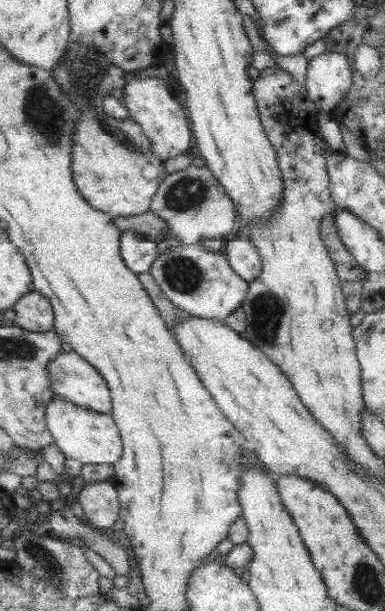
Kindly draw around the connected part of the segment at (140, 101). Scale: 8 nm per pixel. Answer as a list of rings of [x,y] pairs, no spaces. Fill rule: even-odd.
[[[130,73],[128,76],[129,82],[124,88],[124,101],[130,110],[130,118],[144,128],[153,143],[153,152],[166,160],[174,159],[178,155],[189,155],[191,148],[196,144],[195,130],[189,111],[184,110],[182,103],[172,93],[168,78],[142,79],[142,77],[134,77],[133,75],[134,73]]]

